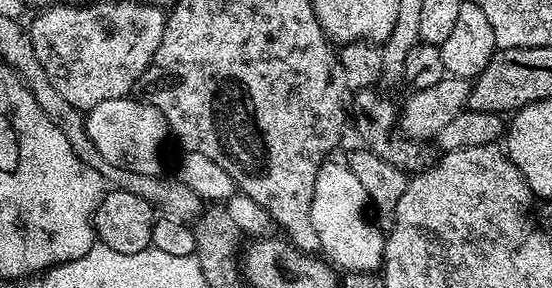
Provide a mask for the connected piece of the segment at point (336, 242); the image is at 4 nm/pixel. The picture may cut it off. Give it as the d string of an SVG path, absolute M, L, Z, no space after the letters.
M325 161L314 177L312 224L314 233L318 233L320 251L323 258L341 272L379 272L384 262L385 232L370 218L366 189L362 189L358 177L350 173L347 162L332 162Z

